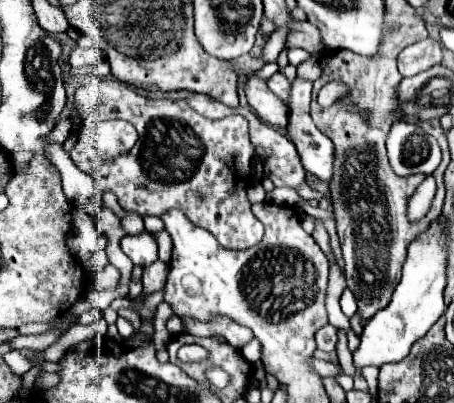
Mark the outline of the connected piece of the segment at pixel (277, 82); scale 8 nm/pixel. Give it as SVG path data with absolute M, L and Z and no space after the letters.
M280 71L270 77L268 85L270 85L270 91L276 93L280 99L288 99L290 97L290 81Z

